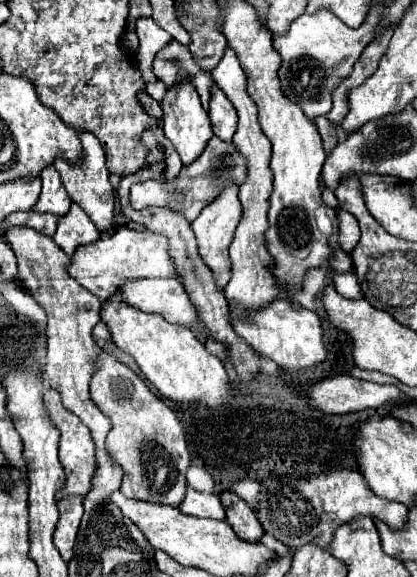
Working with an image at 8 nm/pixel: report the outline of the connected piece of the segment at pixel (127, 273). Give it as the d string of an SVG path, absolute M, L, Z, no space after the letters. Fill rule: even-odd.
M121 227L113 235L101 237L95 243L79 245L67 269L75 281L79 281L101 301L109 299L117 291L117 287L125 285L127 281L137 281L145 277L179 277L165 249L165 237L157 237L149 231L135 231L129 227Z

